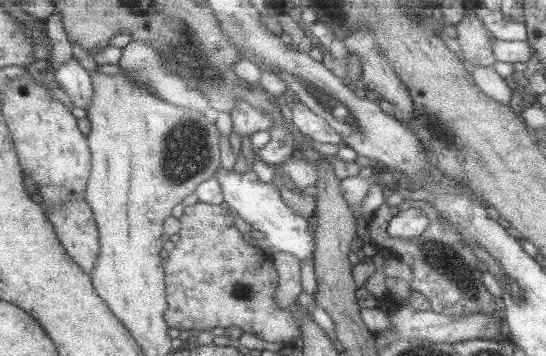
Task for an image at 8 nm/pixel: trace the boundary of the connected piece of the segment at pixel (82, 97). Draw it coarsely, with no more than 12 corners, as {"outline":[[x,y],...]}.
{"outline":[[75,56],[55,75],[88,115],[96,95],[91,71]]}

